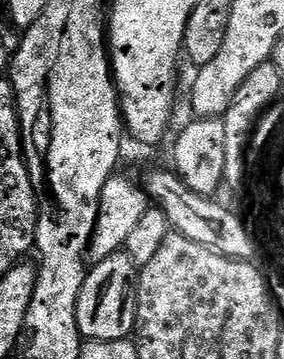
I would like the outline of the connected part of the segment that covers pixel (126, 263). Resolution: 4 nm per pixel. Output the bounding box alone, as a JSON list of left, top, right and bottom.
[76,252,138,342]

